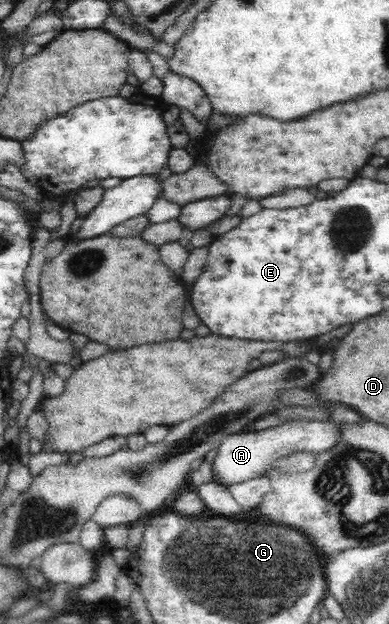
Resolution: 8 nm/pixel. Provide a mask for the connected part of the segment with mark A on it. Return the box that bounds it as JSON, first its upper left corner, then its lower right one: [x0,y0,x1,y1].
[211,421,338,488]

